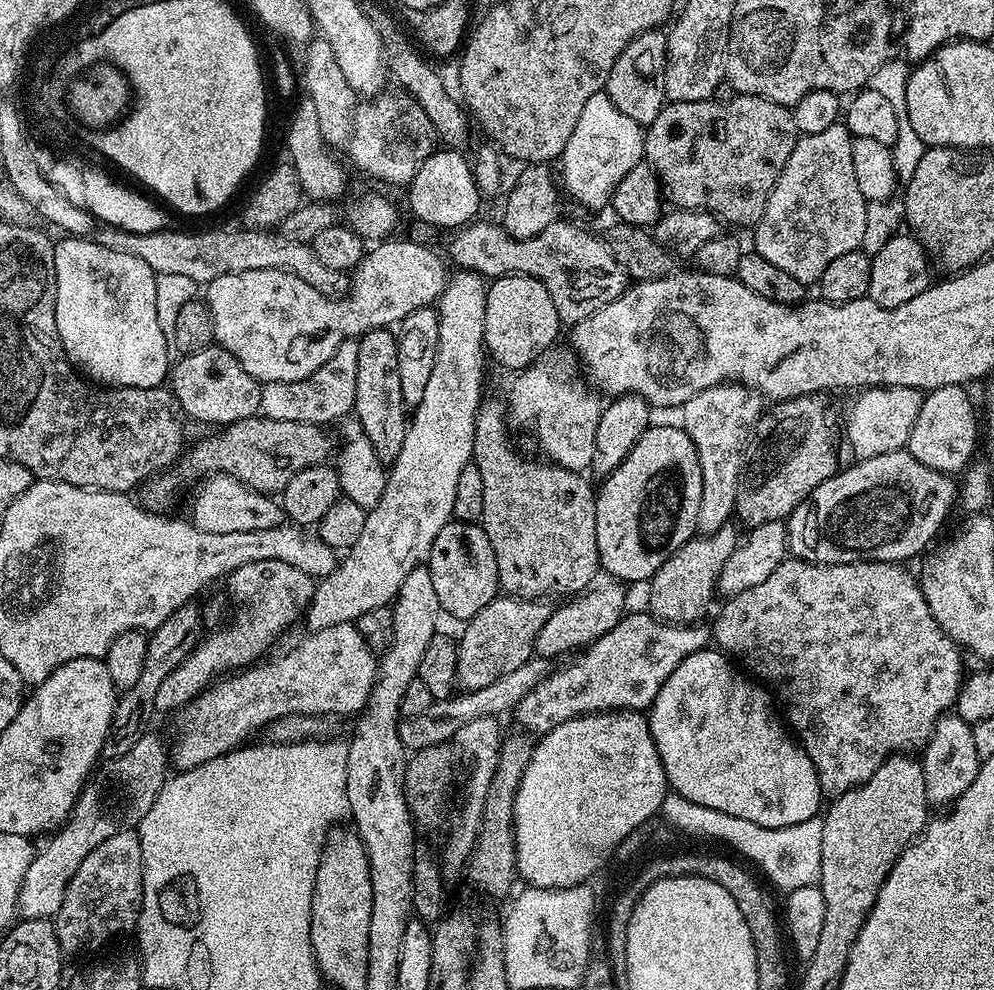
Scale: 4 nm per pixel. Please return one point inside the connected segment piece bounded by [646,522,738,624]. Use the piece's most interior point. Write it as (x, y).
(681, 593)

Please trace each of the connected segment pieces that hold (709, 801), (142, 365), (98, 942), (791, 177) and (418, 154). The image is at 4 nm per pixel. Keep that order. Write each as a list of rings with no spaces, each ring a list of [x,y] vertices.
[[[709,646],[698,650],[694,654],[682,658],[682,662],[678,662],[674,674],[670,674],[670,678],[666,678],[662,690],[658,690],[658,698],[654,698],[652,707],[647,709],[650,734],[654,738],[658,758],[662,758],[662,766],[666,770],[669,789],[677,796],[690,798],[690,802],[698,802],[698,806],[710,806],[710,810],[722,810],[722,814],[734,814],[734,818],[746,818],[746,822],[754,822],[758,826],[766,826],[767,828],[798,826],[802,822],[814,818],[821,811],[822,793],[818,774],[814,770],[814,762],[810,762],[806,750],[799,744],[795,735],[786,727],[785,721],[778,715],[773,697],[755,679],[749,678],[747,675],[744,675],[745,677],[739,676],[732,667],[734,667],[733,661],[715,647]]]
[[[65,235],[53,243],[56,275],[56,321],[64,353],[89,381],[100,386],[121,388],[159,388],[169,379],[170,344],[158,326],[157,273],[122,250],[110,250],[94,238]]]
[[[117,830],[102,846],[82,858],[82,866],[70,878],[62,906],[54,917],[60,950],[65,957],[88,956],[104,948],[115,936],[135,933],[144,901],[144,863],[140,837],[135,831]]]
[[[843,122],[826,126],[816,134],[801,135],[797,139],[793,153],[785,162],[774,190],[770,190],[770,198],[766,202],[762,218],[754,225],[755,252],[766,258],[766,262],[774,262],[778,270],[786,270],[786,274],[798,278],[798,282],[806,286],[815,285],[822,270],[826,270],[826,266],[830,266],[834,258],[860,248],[864,242],[869,201],[864,199],[862,190],[858,190],[858,182],[854,178],[854,158],[850,155],[852,138],[847,124]]]
[[[377,95],[357,107],[346,151],[358,171],[386,184],[407,186],[422,161],[437,151],[438,137],[426,110],[411,96],[386,95]]]

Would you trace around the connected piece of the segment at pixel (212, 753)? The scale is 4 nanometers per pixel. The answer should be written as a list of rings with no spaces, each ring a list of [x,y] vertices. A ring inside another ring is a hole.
[[[355,623],[339,624],[338,626],[326,626],[326,630],[318,630],[317,632],[308,632],[305,640],[301,644],[296,644],[289,650],[285,656],[280,656],[277,660],[272,660],[269,664],[265,662],[257,663],[255,666],[249,666],[243,670],[237,671],[235,674],[225,675],[223,678],[217,679],[210,687],[206,688],[191,704],[183,709],[184,725],[180,728],[180,733],[176,736],[176,745],[173,743],[170,748],[170,756],[174,761],[177,769],[197,768],[206,762],[210,762],[219,756],[225,756],[228,752],[235,752],[245,742],[251,738],[255,732],[263,733],[268,725],[273,724],[275,720],[281,720],[287,716],[326,716],[329,718],[337,718],[336,716],[348,716],[359,714],[364,711],[364,707],[368,705],[368,699],[372,693],[372,688],[376,685],[376,669],[378,667],[377,653],[364,640]]]

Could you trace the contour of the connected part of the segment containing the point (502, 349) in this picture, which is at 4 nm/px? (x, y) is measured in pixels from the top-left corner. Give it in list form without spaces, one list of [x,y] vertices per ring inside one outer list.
[[[498,276],[487,285],[486,298],[486,326],[484,327],[484,347],[487,355],[492,356],[504,368],[523,370],[536,363],[553,347],[556,335],[562,329],[562,322],[558,318],[558,310],[554,310],[554,302],[550,293],[542,282],[529,276]]]

